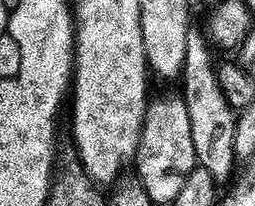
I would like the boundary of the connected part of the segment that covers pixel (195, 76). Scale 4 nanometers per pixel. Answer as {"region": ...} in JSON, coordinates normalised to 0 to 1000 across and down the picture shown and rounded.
{"region":[[[753,141],[741,160],[725,316],[710,369],[710,408],[718,403],[710,471],[733,495],[741,607],[757,607],[757,704],[776,806],[820,820],[847,888],[886,898],[922,850],[929,558],[855,403],[851,291],[843,296],[827,272],[831,233],[820,223],[816,175],[800,155],[796,170],[780,141]]]}

